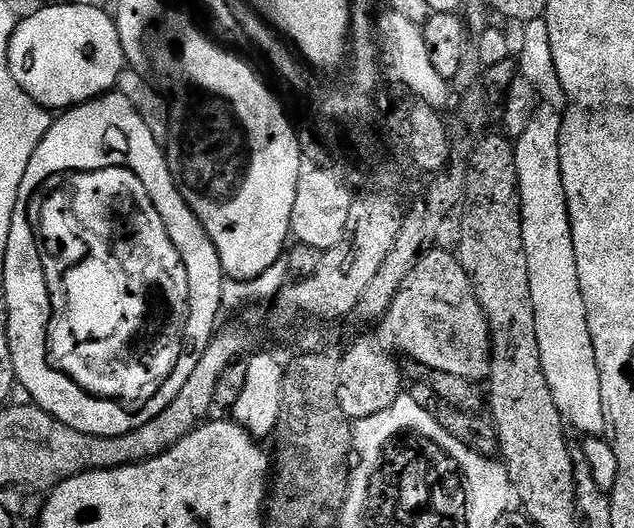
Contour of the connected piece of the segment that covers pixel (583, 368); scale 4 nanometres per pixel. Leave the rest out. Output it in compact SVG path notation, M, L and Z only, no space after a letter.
M543 19L530 21L523 29L524 46L520 49L521 58L519 57L522 62L522 76L530 79L540 90L540 104L530 119L530 127L526 127L526 131L522 131L522 135L515 138L514 144L522 207L522 243L526 247L526 263L530 271L530 299L534 299L538 351L542 355L542 371L546 371L546 383L550 383L554 403L564 416L565 422L571 428L573 425L585 438L603 438L606 433L604 428L606 415L602 411L602 383L598 375L590 327L586 323L586 303L582 303L582 287L578 283L578 263L574 259L574 239L560 170L560 132L564 113L568 109L568 96L562 87L562 79L558 79L558 71L554 67L548 24Z

